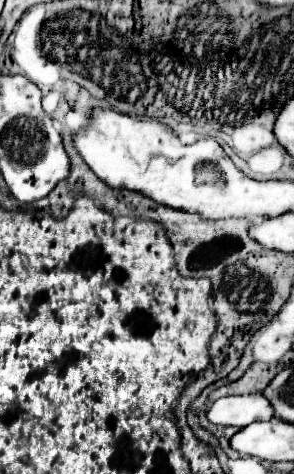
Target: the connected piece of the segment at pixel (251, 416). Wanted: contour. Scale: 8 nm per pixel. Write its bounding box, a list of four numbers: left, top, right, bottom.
[208,396,274,428]

